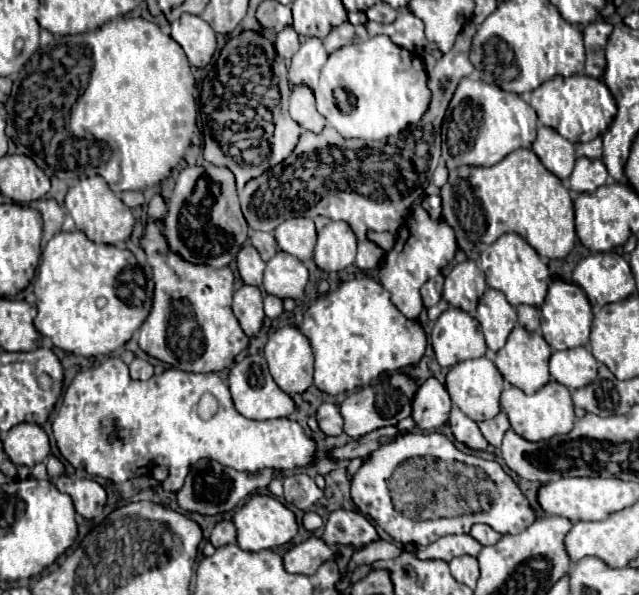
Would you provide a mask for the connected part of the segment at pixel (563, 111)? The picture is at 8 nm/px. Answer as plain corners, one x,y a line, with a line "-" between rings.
558,75
542,83
532,91
530,105
534,107
542,125
552,127
572,143
586,143
600,137
616,115
616,103
608,87
600,79
588,75
572,75
568,79

